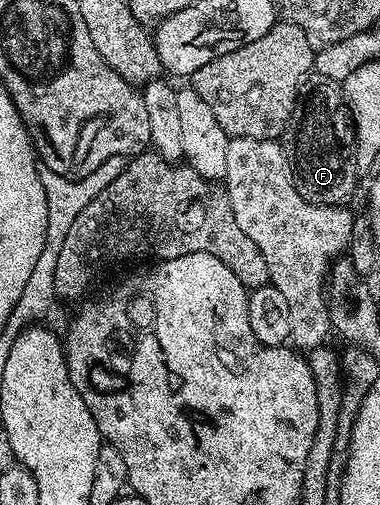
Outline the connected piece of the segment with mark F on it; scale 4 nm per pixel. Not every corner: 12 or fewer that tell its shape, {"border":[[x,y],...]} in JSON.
{"border":[[338,83],[299,91],[285,147],[306,200],[355,192],[355,122]]}

